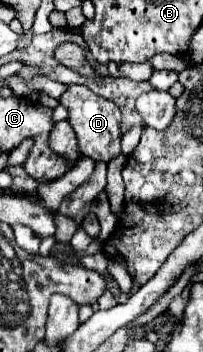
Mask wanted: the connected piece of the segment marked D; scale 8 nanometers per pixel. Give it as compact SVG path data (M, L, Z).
M68 86L68 90L60 98L60 104L64 104L70 110L68 122L76 132L76 140L78 140L78 148L82 156L88 156L96 162L100 160L110 162L112 158L120 154L120 140L122 140L120 110L114 102L96 96L86 86Z

